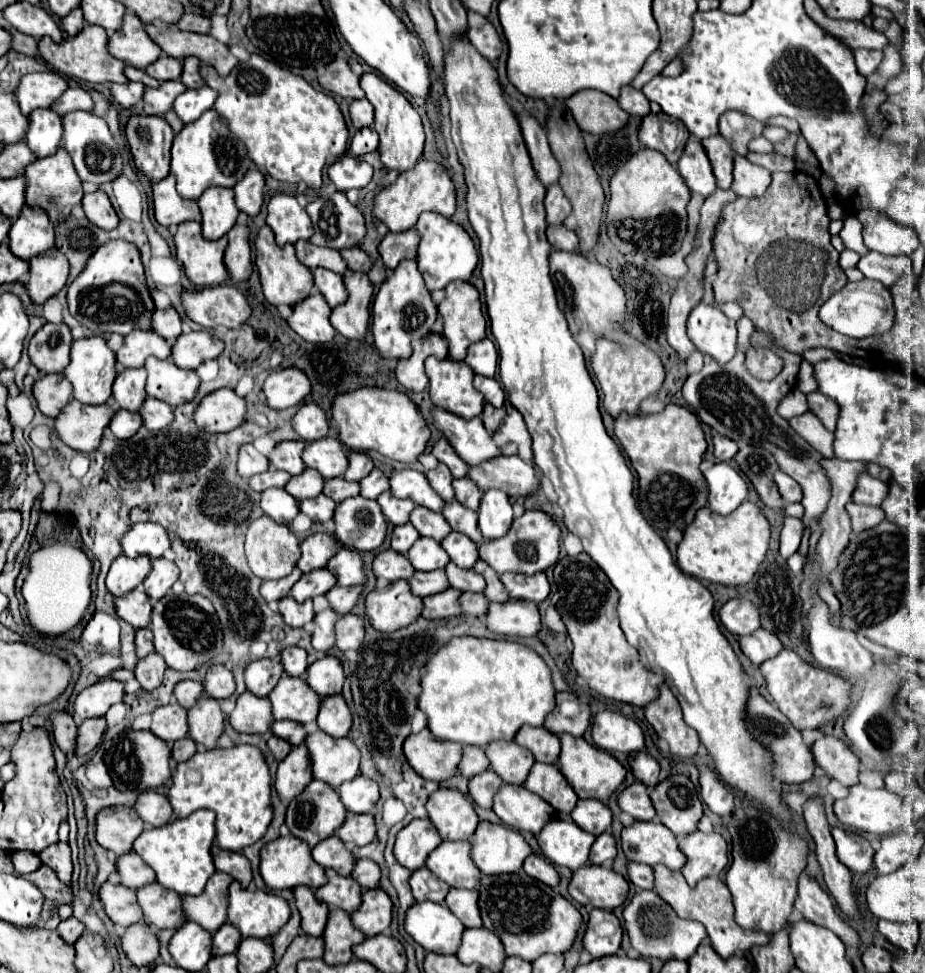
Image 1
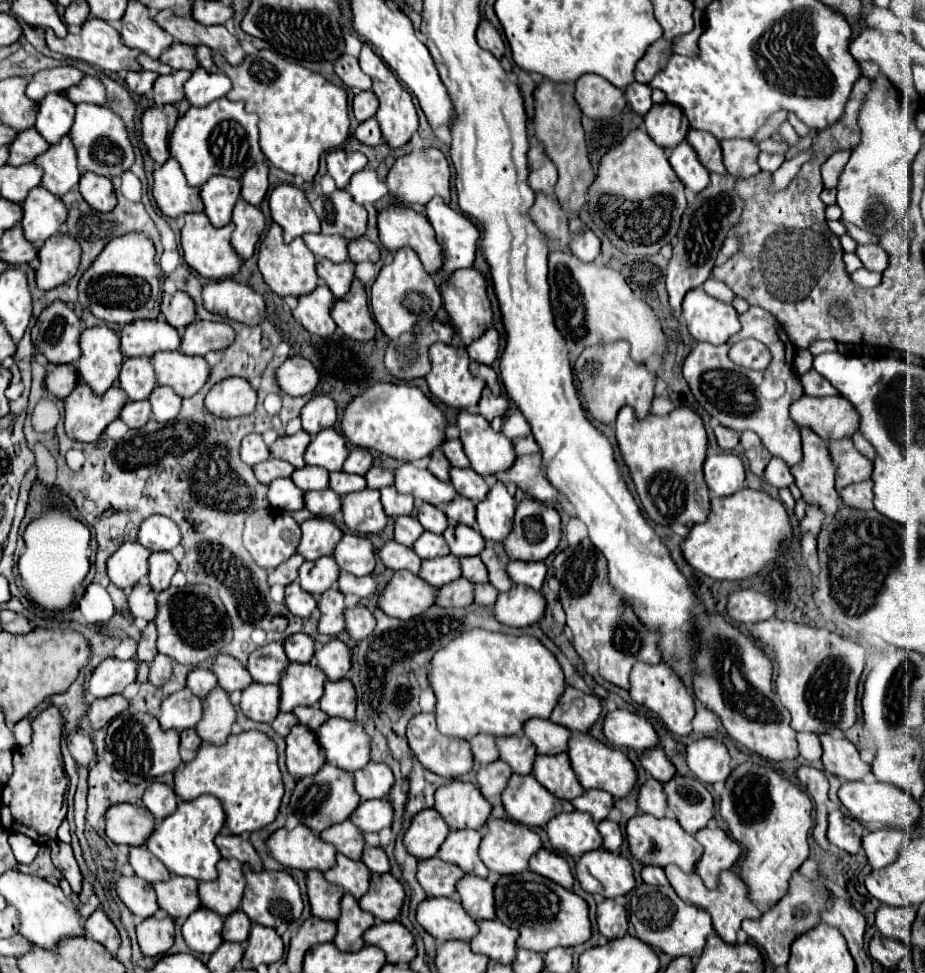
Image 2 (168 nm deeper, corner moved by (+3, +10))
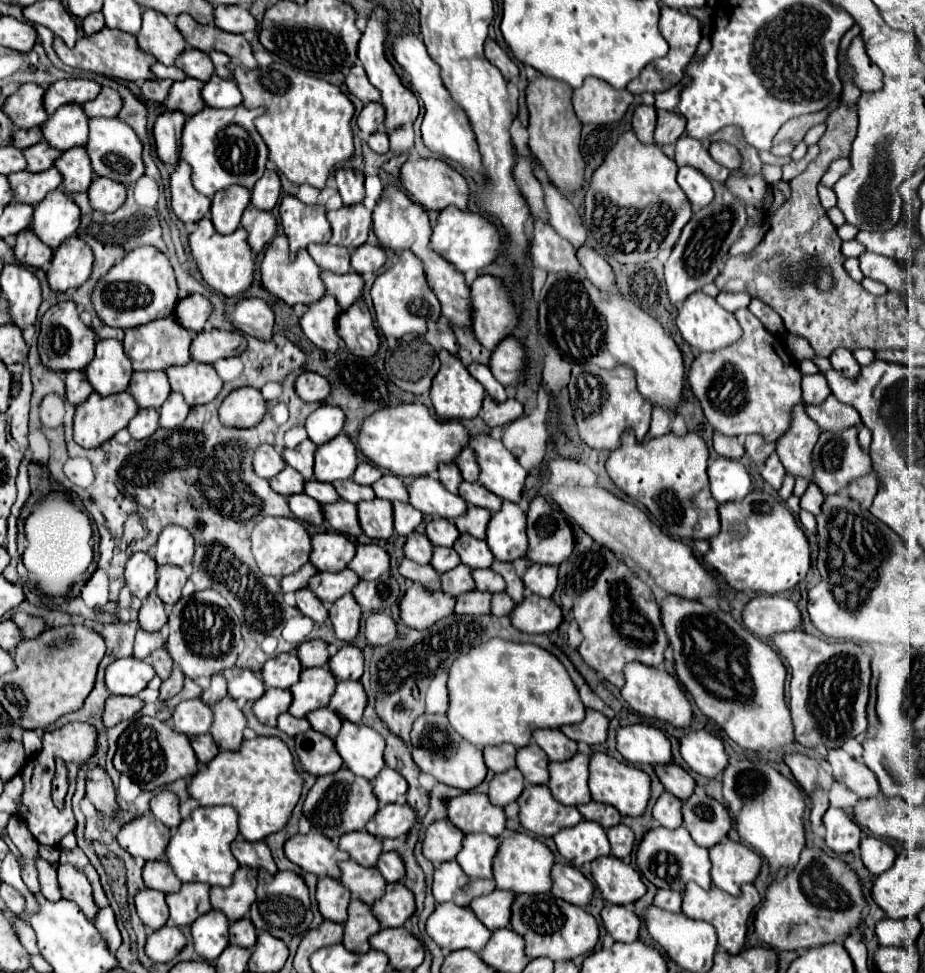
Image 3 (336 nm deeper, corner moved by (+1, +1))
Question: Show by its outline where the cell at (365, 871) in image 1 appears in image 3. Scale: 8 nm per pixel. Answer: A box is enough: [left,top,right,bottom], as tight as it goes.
[376,852,406,882]

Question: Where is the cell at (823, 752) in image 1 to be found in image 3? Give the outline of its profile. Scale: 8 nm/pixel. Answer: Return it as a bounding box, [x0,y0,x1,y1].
[826,748,880,798]

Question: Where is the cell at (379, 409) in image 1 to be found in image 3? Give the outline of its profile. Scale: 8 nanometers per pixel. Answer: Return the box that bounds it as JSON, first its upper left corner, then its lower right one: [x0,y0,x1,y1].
[358,402,468,476]

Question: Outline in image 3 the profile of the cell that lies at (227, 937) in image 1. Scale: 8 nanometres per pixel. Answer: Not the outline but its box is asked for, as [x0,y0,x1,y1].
[230,918,256,948]

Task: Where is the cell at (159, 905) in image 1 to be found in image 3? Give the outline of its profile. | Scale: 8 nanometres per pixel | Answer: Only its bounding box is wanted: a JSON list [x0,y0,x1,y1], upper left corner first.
[166,884,210,926]

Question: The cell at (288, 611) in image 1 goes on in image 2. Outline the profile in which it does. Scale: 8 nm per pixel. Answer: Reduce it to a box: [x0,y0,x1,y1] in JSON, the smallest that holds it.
[286,581,316,617]

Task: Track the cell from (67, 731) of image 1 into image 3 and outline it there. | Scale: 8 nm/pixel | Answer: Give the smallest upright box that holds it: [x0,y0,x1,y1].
[86,766,120,816]

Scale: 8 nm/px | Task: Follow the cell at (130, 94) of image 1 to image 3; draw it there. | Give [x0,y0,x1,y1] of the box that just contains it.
[140,80,172,102]

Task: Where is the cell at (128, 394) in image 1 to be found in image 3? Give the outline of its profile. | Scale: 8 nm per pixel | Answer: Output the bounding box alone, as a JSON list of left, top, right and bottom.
[128,372,170,408]

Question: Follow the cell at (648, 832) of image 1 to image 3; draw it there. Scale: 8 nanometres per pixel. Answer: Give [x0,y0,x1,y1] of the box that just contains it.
[636,826,710,892]

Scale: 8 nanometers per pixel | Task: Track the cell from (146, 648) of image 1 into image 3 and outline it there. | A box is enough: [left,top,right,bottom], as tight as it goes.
[148,648,172,680]

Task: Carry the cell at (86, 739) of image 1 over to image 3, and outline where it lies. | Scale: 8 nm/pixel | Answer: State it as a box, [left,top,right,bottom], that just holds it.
[102,696,144,728]

